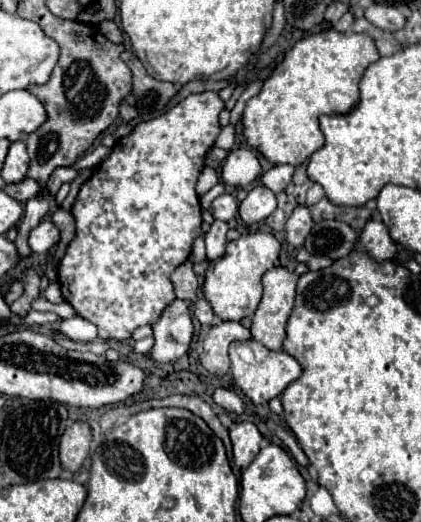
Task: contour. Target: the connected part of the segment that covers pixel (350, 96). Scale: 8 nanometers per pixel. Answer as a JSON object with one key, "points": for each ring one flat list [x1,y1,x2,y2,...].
{"points":[[335,29,321,31,317,35,309,35,297,41,283,57,283,61,275,67,275,71,265,79,261,91,247,101,243,111,243,137,245,141,257,149,267,161,281,165,301,165,309,159,319,145,323,145,323,133,319,129,319,115,335,115,349,113,359,103,357,83,365,69,379,59,379,51,373,39,365,33,339,33]]}

